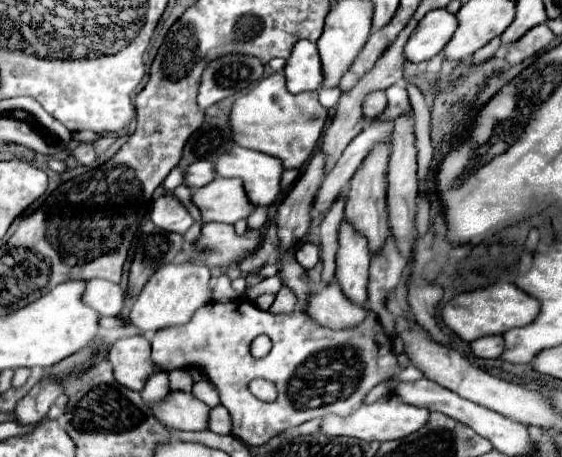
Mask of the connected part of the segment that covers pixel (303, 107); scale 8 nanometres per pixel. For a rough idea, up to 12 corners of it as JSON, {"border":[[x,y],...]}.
{"border":[[273,73],[237,95],[237,145],[311,159],[327,121],[317,91]]}

